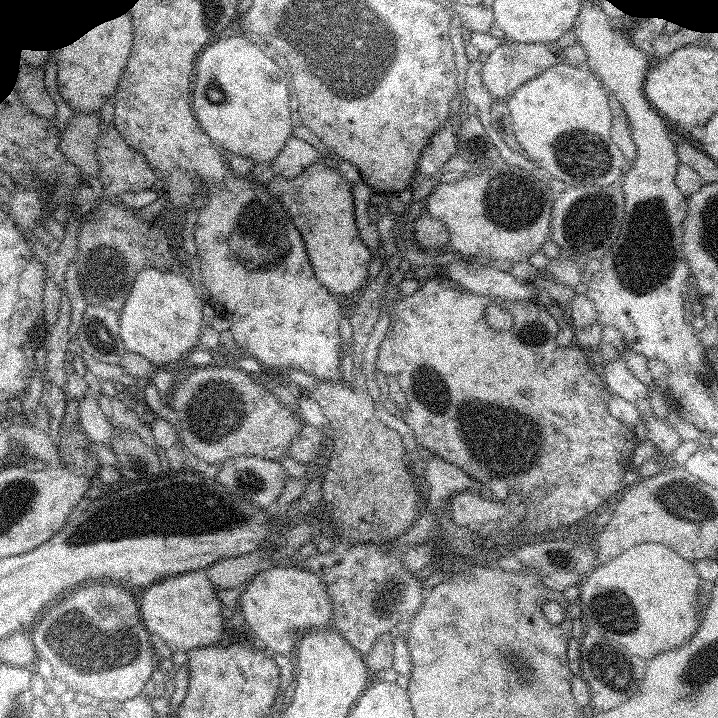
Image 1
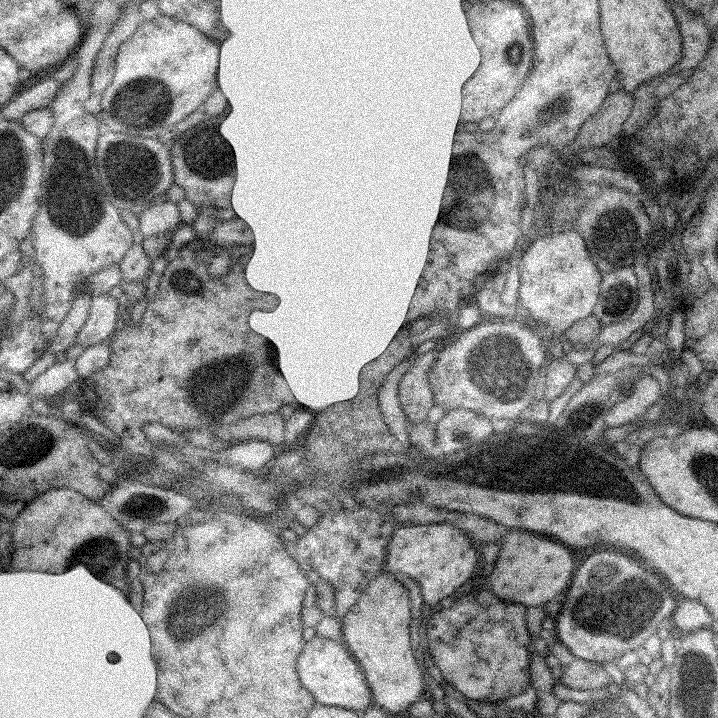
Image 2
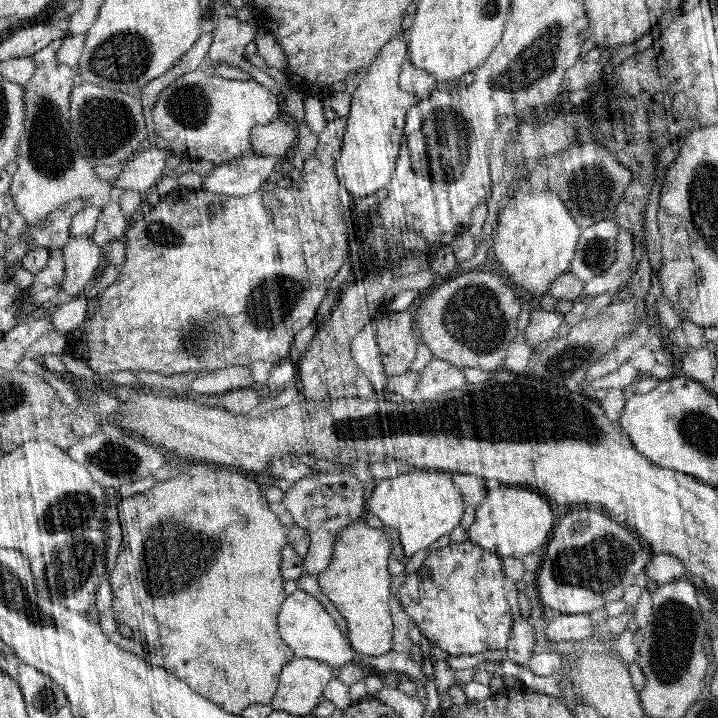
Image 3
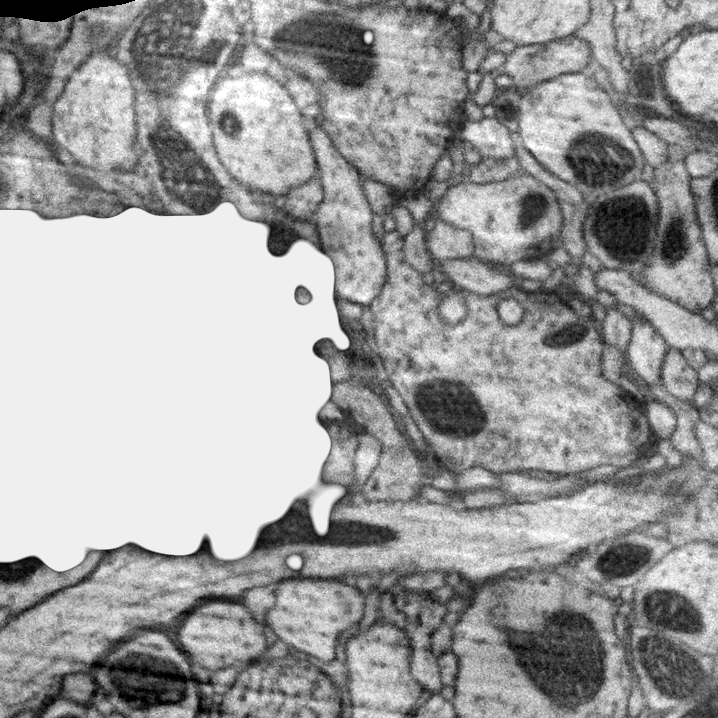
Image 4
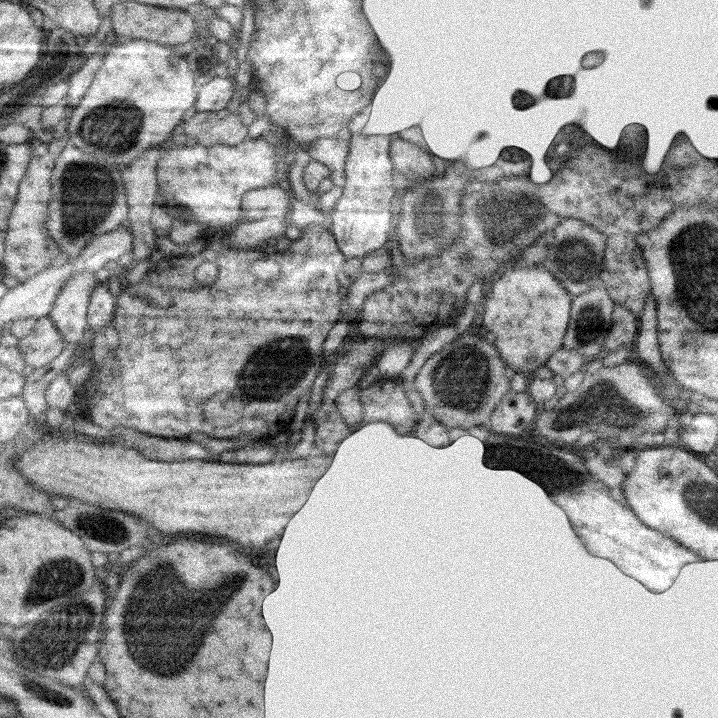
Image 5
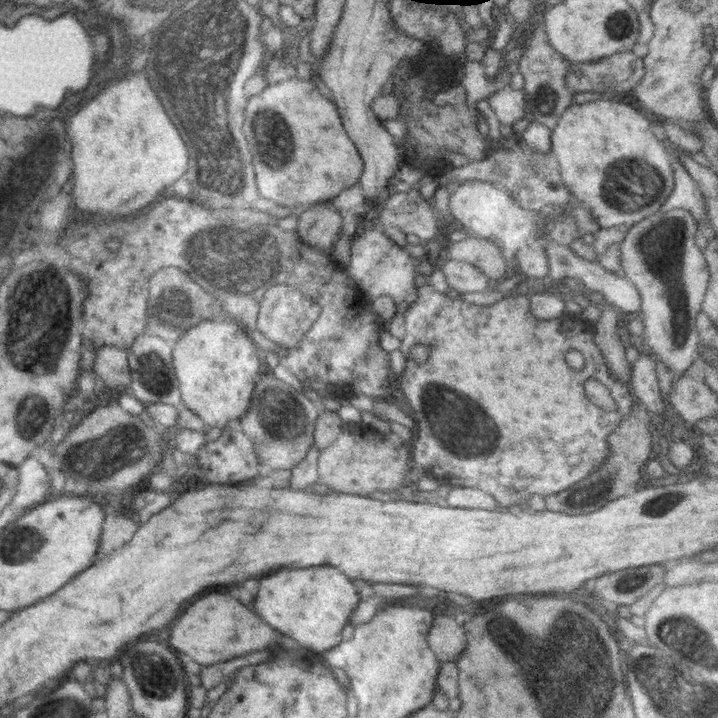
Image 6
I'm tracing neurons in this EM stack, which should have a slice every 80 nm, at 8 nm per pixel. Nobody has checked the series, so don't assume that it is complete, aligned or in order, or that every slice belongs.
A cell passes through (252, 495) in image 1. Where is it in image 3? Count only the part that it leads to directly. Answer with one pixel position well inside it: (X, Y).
(439, 376)

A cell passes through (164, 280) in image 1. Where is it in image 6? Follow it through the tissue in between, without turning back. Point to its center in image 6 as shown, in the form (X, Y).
(216, 362)

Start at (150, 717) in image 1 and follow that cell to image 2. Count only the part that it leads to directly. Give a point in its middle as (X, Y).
(581, 675)

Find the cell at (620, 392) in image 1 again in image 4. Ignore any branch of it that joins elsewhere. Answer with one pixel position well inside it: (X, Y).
(646, 352)

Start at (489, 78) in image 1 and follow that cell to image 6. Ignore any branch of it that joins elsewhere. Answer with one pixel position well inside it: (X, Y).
(619, 74)

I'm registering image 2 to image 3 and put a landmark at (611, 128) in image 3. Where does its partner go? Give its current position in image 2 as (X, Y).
(633, 177)

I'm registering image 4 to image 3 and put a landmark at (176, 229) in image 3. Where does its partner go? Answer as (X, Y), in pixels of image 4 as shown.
(550, 330)

